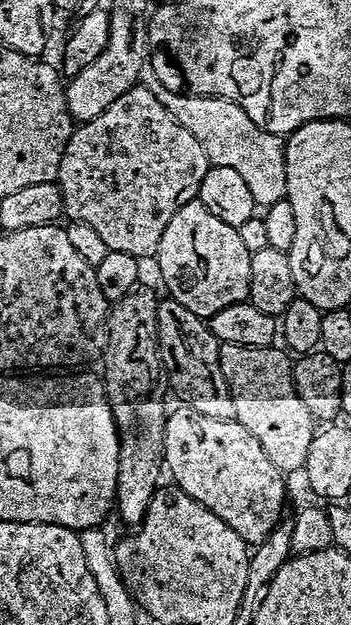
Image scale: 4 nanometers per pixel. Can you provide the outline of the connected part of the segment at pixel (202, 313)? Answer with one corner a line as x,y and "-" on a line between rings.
196,198
181,206
177,214
173,214
173,222
165,226
165,234
161,234
157,261
159,260
159,272
167,283
170,299
176,300
181,308
187,309
193,315
200,318
218,317
226,313
227,308
242,305
248,299
251,280
251,255
245,250
245,242
241,242
241,234
233,226
225,226
221,218
213,218
209,210

